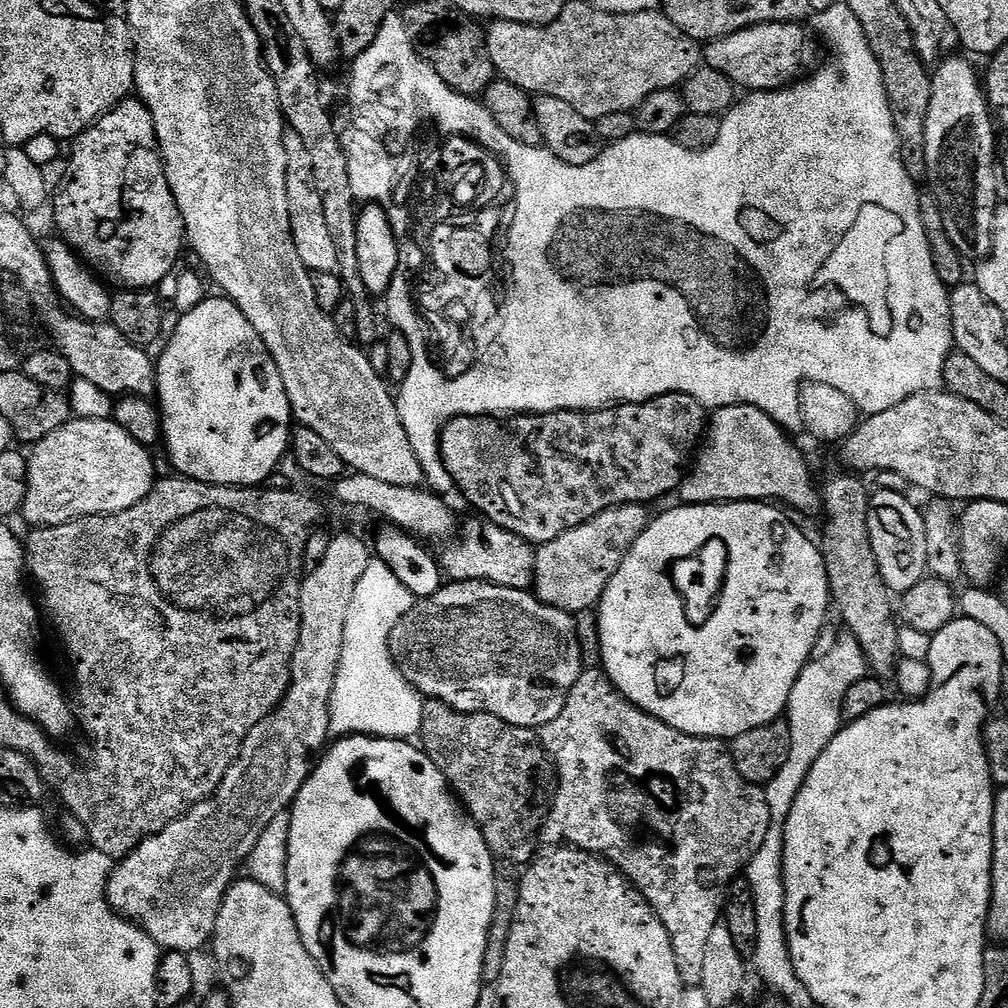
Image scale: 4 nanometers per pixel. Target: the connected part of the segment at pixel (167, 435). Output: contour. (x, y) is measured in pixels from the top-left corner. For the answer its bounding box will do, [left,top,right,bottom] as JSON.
[156,298,294,488]

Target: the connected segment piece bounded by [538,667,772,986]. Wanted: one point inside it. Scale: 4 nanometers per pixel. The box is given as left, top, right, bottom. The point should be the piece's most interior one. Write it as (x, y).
(669, 810)

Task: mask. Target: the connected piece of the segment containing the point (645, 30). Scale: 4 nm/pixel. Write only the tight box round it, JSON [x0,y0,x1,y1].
[486,2,702,122]

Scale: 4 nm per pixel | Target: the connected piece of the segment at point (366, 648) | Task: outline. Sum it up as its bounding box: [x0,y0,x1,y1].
[330,582,425,740]

